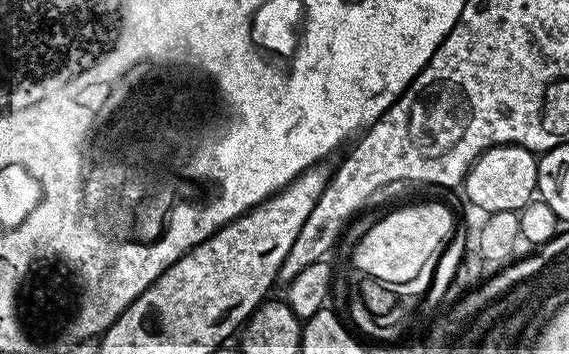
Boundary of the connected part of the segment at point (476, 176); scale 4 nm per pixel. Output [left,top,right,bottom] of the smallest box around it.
[463,145,538,215]

